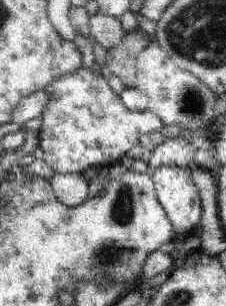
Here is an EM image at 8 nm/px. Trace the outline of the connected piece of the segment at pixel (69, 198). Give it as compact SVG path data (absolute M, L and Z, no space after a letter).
M55 173L50 178L49 183L52 185L56 198L67 206L78 206L88 198L88 181L87 174L58 174Z

